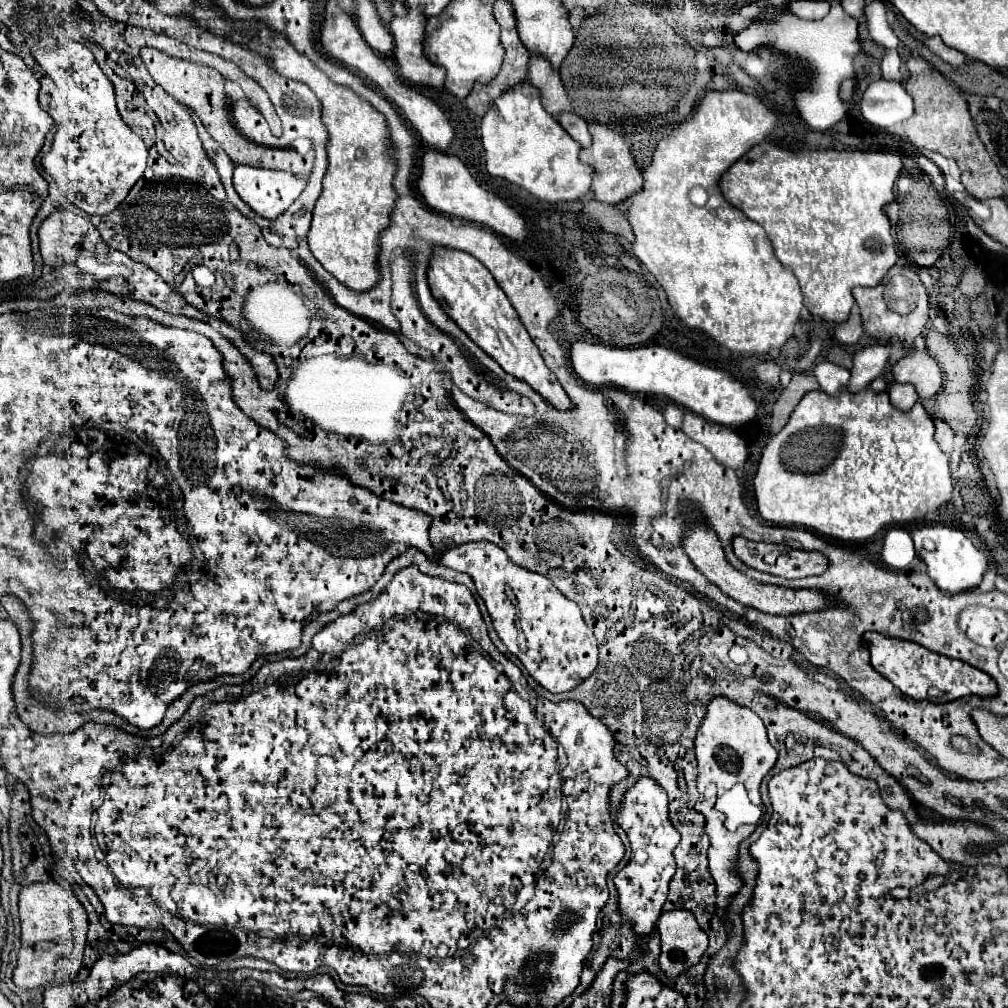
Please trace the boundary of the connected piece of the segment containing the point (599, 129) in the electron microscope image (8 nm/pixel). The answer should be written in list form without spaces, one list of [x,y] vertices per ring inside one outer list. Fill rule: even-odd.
[[[589,121],[589,131],[593,135],[593,143],[587,149],[581,149],[579,159],[583,163],[593,165],[595,173],[593,173],[593,183],[591,183],[591,191],[595,195],[595,199],[609,203],[609,205],[617,205],[623,199],[631,197],[633,193],[641,191],[643,187],[643,177],[639,167],[635,165],[635,159],[629,151],[629,145],[625,143],[625,137],[621,131],[617,131],[611,125],[599,123],[599,121]]]

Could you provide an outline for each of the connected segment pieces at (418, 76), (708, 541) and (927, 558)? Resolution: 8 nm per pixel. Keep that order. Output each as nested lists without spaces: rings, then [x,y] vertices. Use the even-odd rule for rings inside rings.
[[[423,7],[407,9],[405,15],[393,17],[393,21],[389,23],[393,41],[395,41],[399,71],[409,83],[443,87],[445,69],[431,63],[423,51],[425,23],[427,23],[427,17],[423,13]]]
[[[681,503],[681,509],[679,509],[679,515],[681,519],[685,521],[687,529],[685,529],[685,537],[681,541],[681,547],[683,551],[687,553],[687,557],[691,559],[691,563],[711,581],[715,583],[725,595],[729,595],[731,599],[747,605],[747,607],[753,607],[757,611],[763,611],[763,613],[769,613],[769,615],[783,615],[783,617],[789,617],[789,615],[797,615],[797,613],[813,613],[813,611],[823,611],[823,609],[833,609],[833,607],[841,607],[843,603],[837,601],[835,595],[827,595],[819,589],[789,589],[789,587],[779,587],[779,585],[763,585],[759,581],[753,581],[749,579],[747,575],[743,575],[741,571],[737,571],[727,559],[725,559],[725,551],[723,551],[723,545],[721,545],[721,539],[717,537],[717,533],[707,525],[707,519],[705,515],[691,507],[689,503]]]
[[[921,527],[913,531],[913,541],[917,555],[925,561],[927,573],[933,579],[933,583],[951,595],[975,589],[983,581],[983,573],[989,569],[987,557],[983,551],[979,551],[961,531],[949,529],[949,527]]]

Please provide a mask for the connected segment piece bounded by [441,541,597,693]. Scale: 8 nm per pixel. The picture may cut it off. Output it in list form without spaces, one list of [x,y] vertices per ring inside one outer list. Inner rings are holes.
[[[473,541],[445,551],[441,563],[473,577],[497,635],[541,687],[551,693],[569,691],[597,667],[597,639],[591,627],[585,625],[577,603],[567,599],[545,575],[511,563],[489,541]]]

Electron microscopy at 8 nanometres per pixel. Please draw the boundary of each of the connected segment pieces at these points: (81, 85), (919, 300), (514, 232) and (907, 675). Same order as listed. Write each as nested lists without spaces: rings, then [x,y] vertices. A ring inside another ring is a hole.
[[[71,39],[55,49],[35,47],[31,55],[55,81],[71,107],[69,123],[57,129],[53,147],[43,157],[43,167],[73,205],[89,215],[107,215],[141,179],[147,163],[145,143],[139,143],[137,135],[123,123],[115,105],[113,83],[103,75],[93,53],[83,43]]]
[[[907,267],[891,269],[875,287],[855,287],[853,297],[859,305],[865,333],[875,339],[899,337],[905,345],[911,345],[913,339],[923,333],[923,327],[929,319],[927,291],[919,281],[919,275]]]
[[[427,151],[423,155],[423,167],[421,167],[421,177],[417,181],[417,189],[423,195],[425,203],[439,213],[447,213],[453,217],[481,223],[493,229],[495,233],[505,235],[515,241],[525,241],[529,235],[525,227],[525,219],[505,199],[497,197],[491,191],[485,191],[455,155],[447,155],[441,151]]]
[[[865,633],[863,645],[871,653],[871,665],[875,667],[875,671],[881,673],[885,679],[889,679],[903,695],[915,701],[949,703],[969,695],[995,697],[999,691],[993,677],[989,677],[985,671],[975,669],[963,661],[955,661],[945,655],[933,653],[921,645],[893,637],[883,637],[881,633]]]

